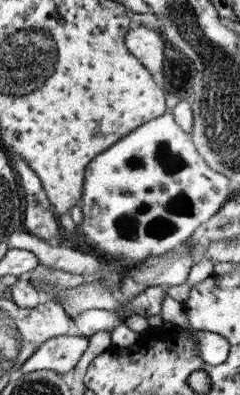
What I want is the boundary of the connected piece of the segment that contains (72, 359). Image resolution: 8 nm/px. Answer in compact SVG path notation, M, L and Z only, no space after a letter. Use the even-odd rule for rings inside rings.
M63 335L49 338L20 365L19 370L22 374L41 370L65 374L76 366L88 343L89 338L84 336Z

